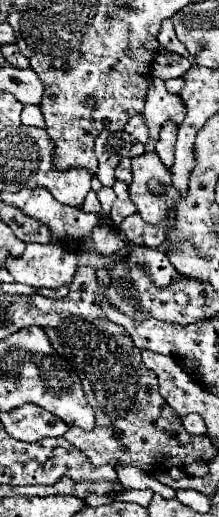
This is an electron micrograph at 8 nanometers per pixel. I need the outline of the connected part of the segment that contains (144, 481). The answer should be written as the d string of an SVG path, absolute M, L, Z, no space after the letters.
M116 467L118 481L124 485L124 489L152 489L154 493L160 493L162 497L174 499L176 491L172 491L168 485L162 485L152 475L138 469L138 467Z

